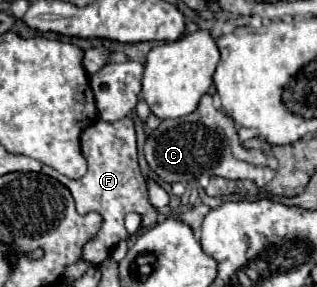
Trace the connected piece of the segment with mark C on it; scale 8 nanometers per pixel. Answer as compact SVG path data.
M205 94L199 102L199 108L193 114L185 118L161 122L159 128L151 132L145 144L145 158L149 162L151 172L169 184L189 182L191 178L199 178L201 174L205 174L205 176L223 176L231 180L251 178L257 182L257 186L263 188L275 176L275 170L237 160L231 152L225 132L217 124L215 114L217 114L217 108L213 106L213 98L211 94Z

